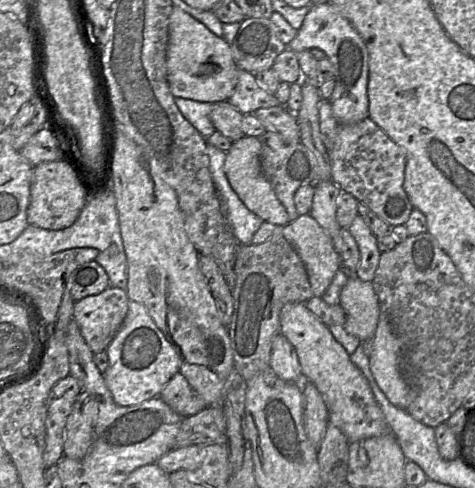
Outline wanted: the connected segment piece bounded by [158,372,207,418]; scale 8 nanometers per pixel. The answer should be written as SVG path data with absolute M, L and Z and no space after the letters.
M180 372L172 377L158 397L183 418L193 416L207 407Z

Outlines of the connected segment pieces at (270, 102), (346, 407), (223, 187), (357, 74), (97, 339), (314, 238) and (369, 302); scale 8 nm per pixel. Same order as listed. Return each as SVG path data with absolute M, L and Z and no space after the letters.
M242 69L238 70L238 81L228 101L242 114L281 105L274 94L269 93L255 80L252 73Z
M288 303L282 308L279 333L295 348L303 380L314 384L322 395L327 406L329 422L341 430L349 443L390 432L367 378L352 363L350 355L336 341L329 328L308 310L306 304Z
M207 144L206 151L210 159L209 170L231 231L239 244L251 244L253 235L264 221L250 211L232 189L224 171L227 152L210 144Z
M331 3L311 4L309 12L306 14L301 27L293 39L292 51L300 52L302 50L310 50L318 48L322 50L333 67L333 80L335 86L329 102L331 104L332 112L339 124L355 124L367 118L368 112L368 52L362 38L359 36L350 22L342 16L339 11L332 6Z
M109 286L97 295L74 304L73 317L91 351L105 351L121 328L128 313L126 290Z
M310 214L298 216L286 224L283 227L283 236L304 263L313 296L322 297L337 271L342 268L341 258L334 248L332 238Z
M349 274L349 278L340 293L340 306L346 315L344 329L347 333L361 341L373 338L381 314L381 306L372 282L363 282L356 275Z

